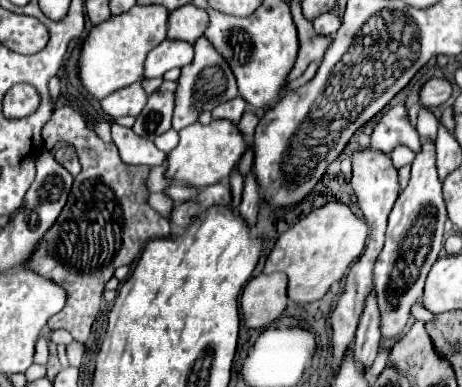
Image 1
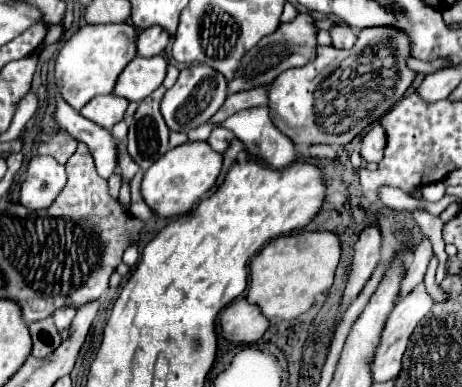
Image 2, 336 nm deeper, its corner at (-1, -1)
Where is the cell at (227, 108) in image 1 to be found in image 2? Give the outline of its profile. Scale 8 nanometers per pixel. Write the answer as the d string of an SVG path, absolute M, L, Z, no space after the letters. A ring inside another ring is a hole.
M214 127L212 133L210 133L210 137L208 137L208 145L216 153L224 153L232 139L234 139L234 133L230 129L226 129L226 127Z

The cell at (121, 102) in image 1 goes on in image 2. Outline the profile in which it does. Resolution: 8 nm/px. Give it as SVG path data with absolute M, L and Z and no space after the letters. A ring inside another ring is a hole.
M98 95L92 101L88 101L78 113L86 119L98 123L104 129L112 129L118 121L122 121L124 111L128 107L128 101L116 95Z

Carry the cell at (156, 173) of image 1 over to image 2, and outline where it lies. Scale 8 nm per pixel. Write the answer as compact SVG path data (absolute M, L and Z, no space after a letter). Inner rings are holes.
M160 85L156 93L140 101L128 129L128 153L142 169L148 169L168 151L170 129L160 115L160 101L164 93L166 87Z

